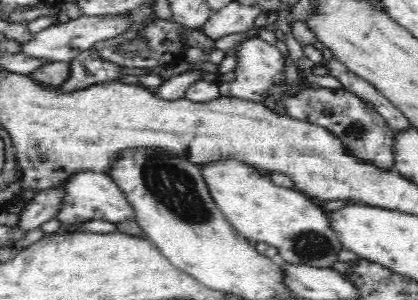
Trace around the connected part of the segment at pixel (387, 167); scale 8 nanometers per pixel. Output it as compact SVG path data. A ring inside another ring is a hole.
M306 87L297 95L281 97L278 100L285 105L287 115L292 118L320 125L341 141L347 155L371 164L381 172L399 173L395 165L400 130L390 126L390 122L377 109L365 104L365 100L345 88Z

